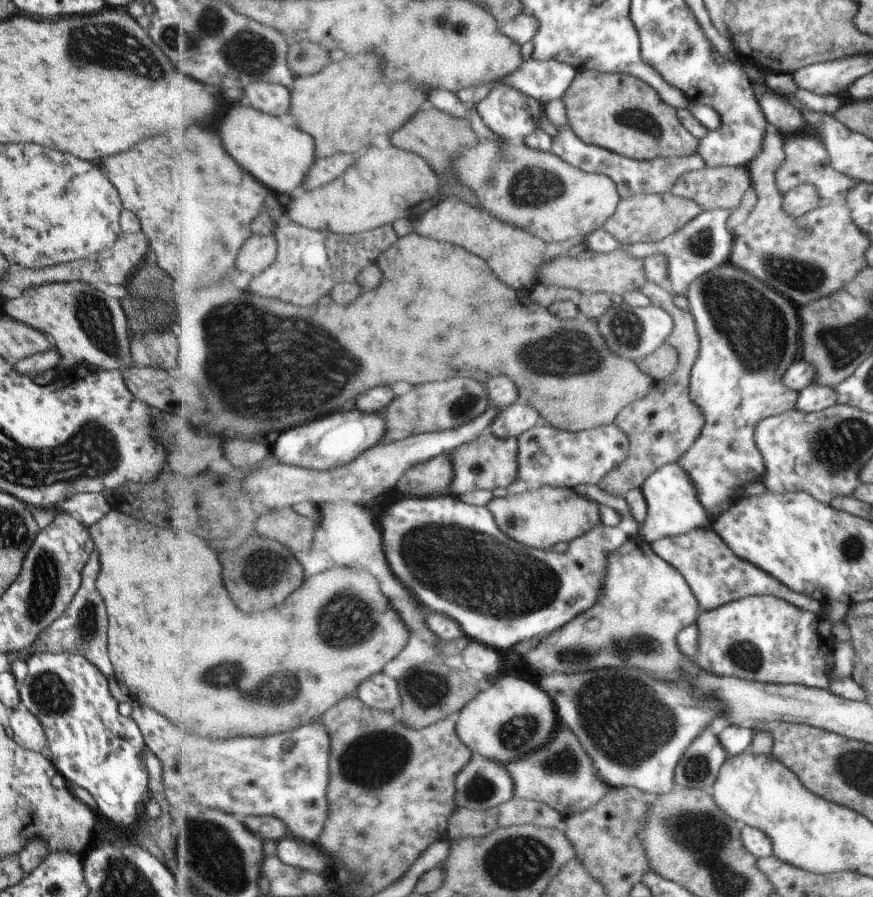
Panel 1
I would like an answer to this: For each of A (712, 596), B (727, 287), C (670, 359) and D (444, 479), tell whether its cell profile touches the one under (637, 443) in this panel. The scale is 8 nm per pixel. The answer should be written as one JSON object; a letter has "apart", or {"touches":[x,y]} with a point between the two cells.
{"A":"apart","B":{"touches":[689,386]},"C":{"touches":[677,362]},"D":"apart"}

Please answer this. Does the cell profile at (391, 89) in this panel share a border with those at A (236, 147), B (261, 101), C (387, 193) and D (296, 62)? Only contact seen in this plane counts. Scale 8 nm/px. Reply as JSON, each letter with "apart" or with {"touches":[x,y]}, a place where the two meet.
{"A":{"touches":[307,132]},"B":{"touches":[288,102]},"C":{"touches":[365,151]},"D":{"touches":[314,73]}}

